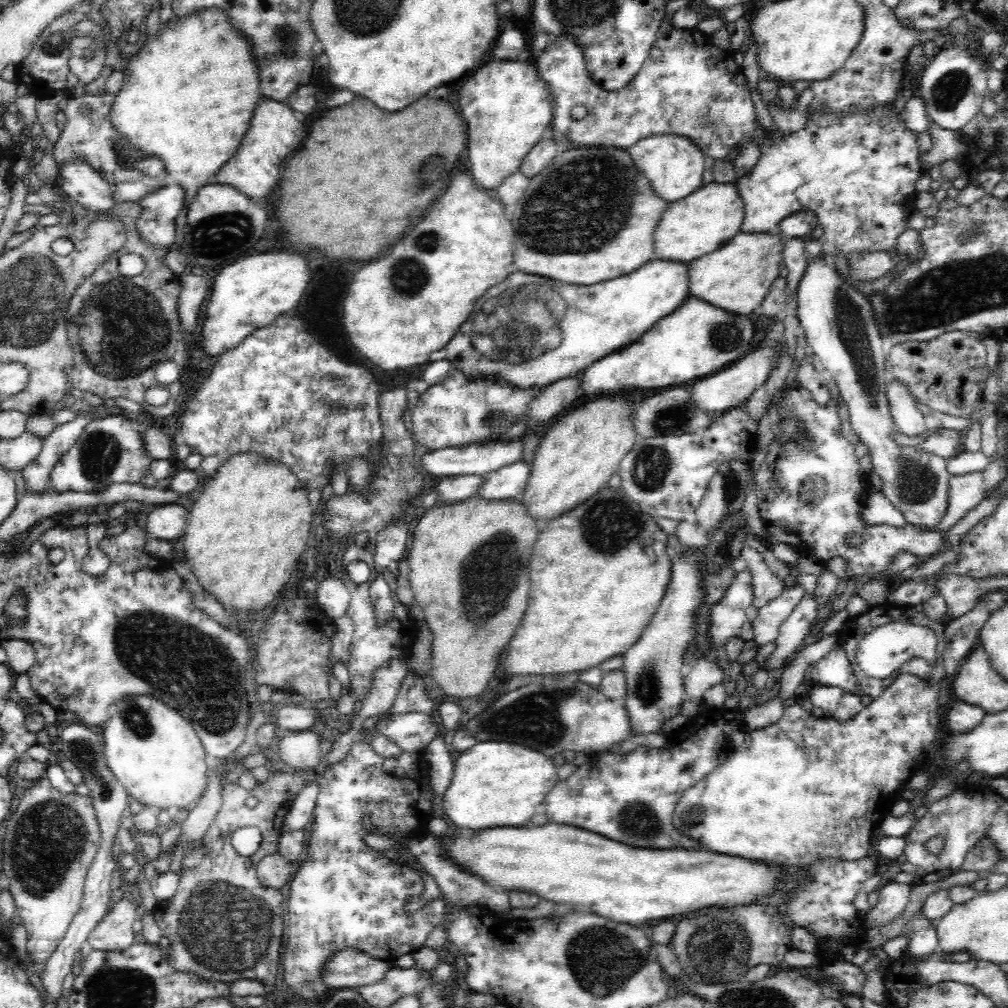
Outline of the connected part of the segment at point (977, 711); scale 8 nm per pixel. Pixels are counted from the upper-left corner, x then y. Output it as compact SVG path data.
M955 700L945 712L943 720L951 734L966 734L974 730L986 715L986 711L980 706Z

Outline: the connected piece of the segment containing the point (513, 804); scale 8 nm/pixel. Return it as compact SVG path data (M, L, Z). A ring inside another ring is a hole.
M477 742L461 752L453 762L452 778L443 795L444 818L458 831L464 828L486 830L496 826L524 827L526 822L531 822L545 796L557 782L556 765L544 754L509 742Z

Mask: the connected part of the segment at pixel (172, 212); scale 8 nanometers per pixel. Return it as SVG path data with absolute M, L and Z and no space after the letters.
M169 184L154 194L148 194L138 203L142 208L136 220L142 238L158 246L168 246L174 240L176 218L187 209L185 190L178 184Z

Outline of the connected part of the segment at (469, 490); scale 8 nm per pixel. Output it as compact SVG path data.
M465 474L458 476L443 477L437 487L437 503L451 503L461 501L476 495L480 486L484 484L484 475Z

